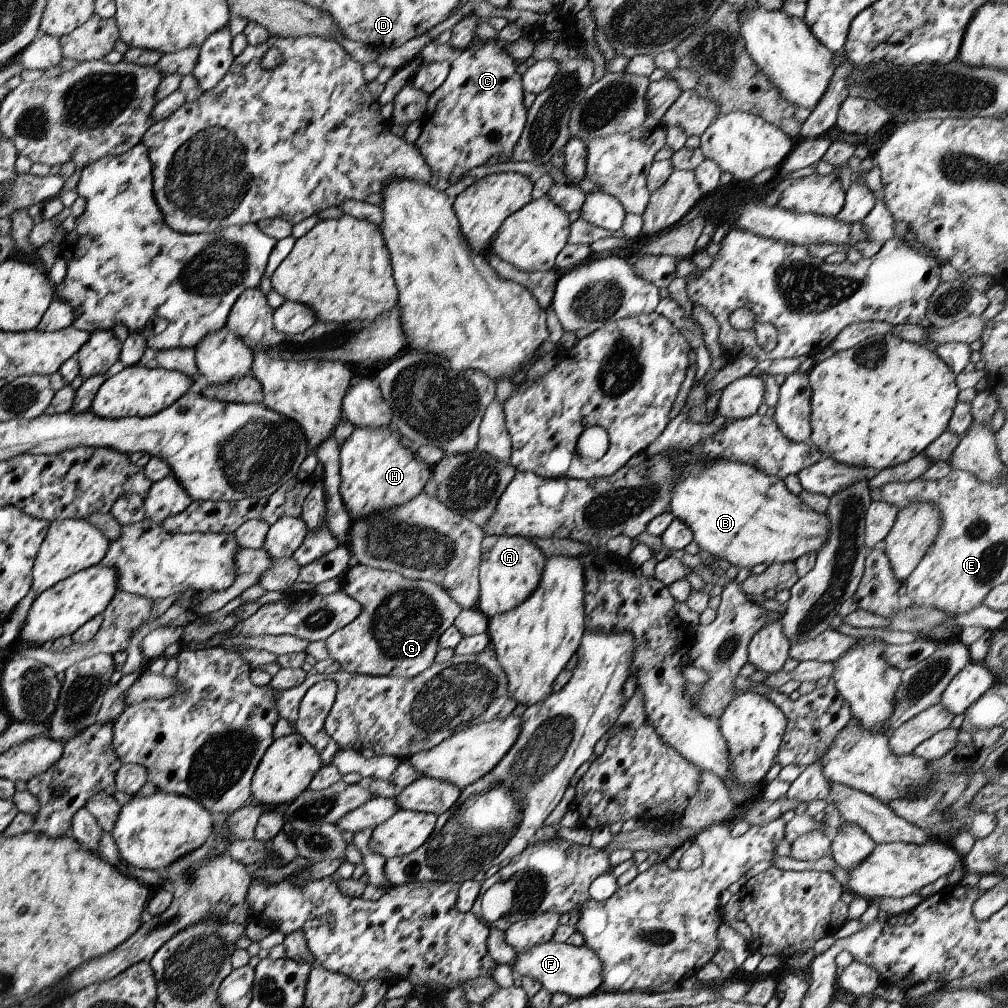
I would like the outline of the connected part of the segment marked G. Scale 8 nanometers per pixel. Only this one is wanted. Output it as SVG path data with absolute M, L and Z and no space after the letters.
M355 565L344 574L341 590L361 605L361 614L326 640L330 659L341 665L341 671L358 675L414 677L435 662L442 634L454 625L463 610L438 584L417 579L403 580L395 571L382 571L367 565Z

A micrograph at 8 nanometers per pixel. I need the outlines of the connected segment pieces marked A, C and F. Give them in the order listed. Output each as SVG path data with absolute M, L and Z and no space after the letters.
M486 535L481 543L479 565L479 609L489 620L496 614L513 610L523 604L540 583L546 557L534 541L519 535Z
M476 40L468 49L451 62L447 80L431 96L436 98L432 116L422 124L422 134L414 143L417 151L427 161L432 176L443 176L455 184L472 168L483 166L492 156L502 157L503 162L513 158L513 151L523 134L527 122L527 109L523 104L525 91L521 75L516 73L515 60L503 50L504 42Z
M546 941L526 951L517 952L511 966L515 977L529 977L536 980L550 995L568 994L571 999L589 996L599 991L602 981L602 964L588 946L570 945Z

